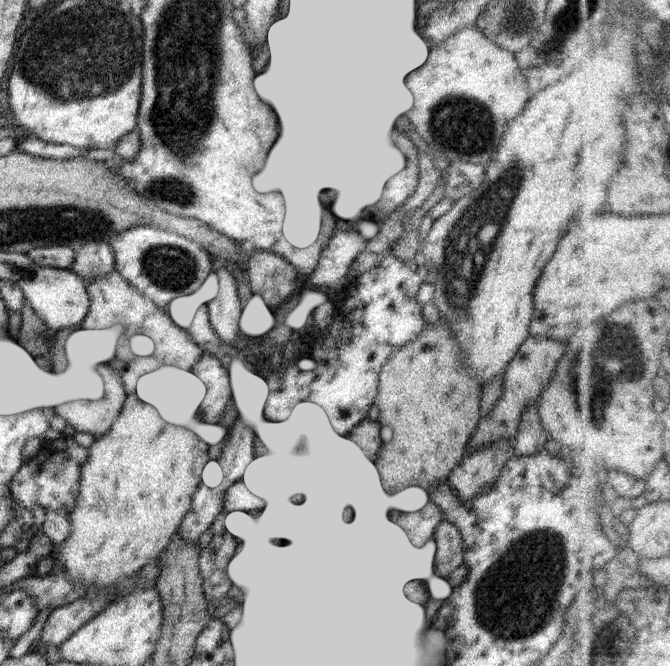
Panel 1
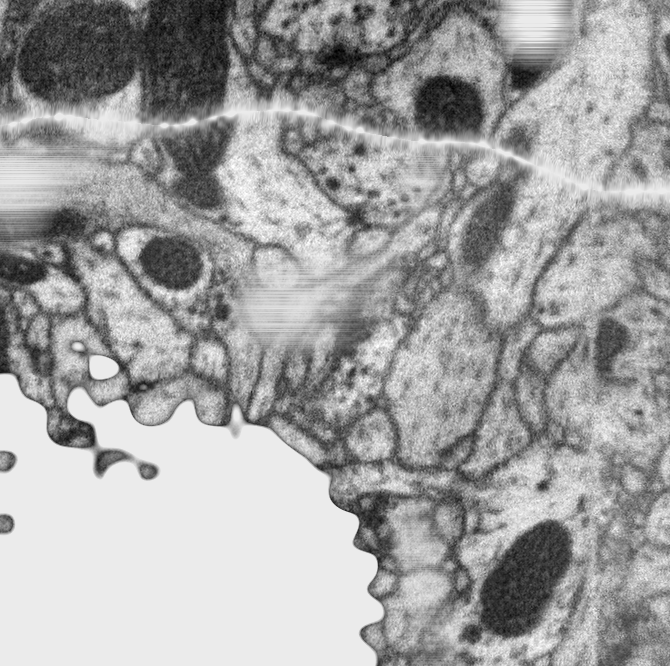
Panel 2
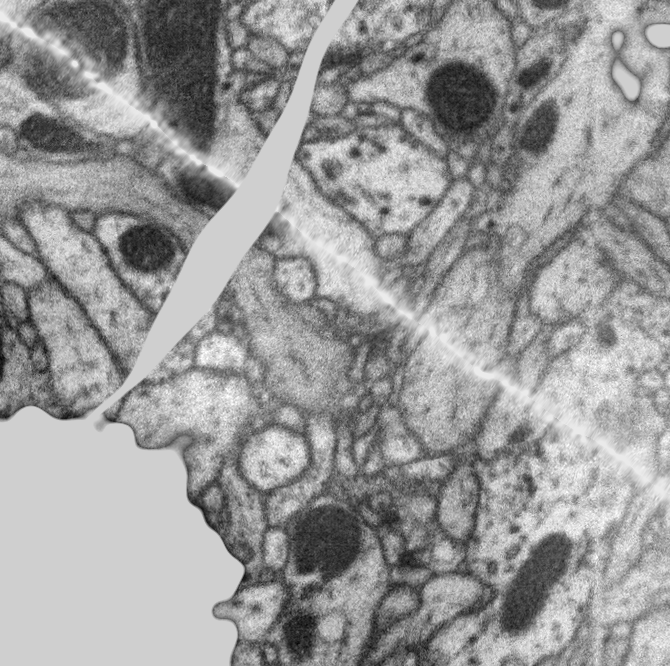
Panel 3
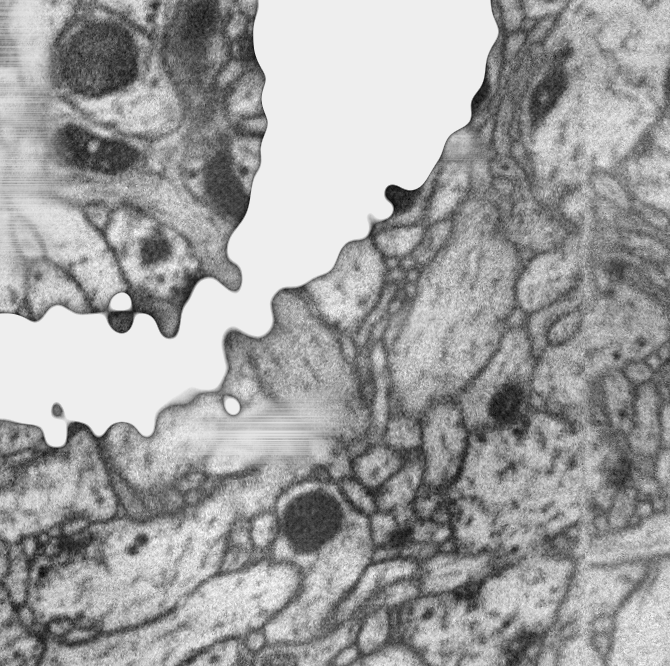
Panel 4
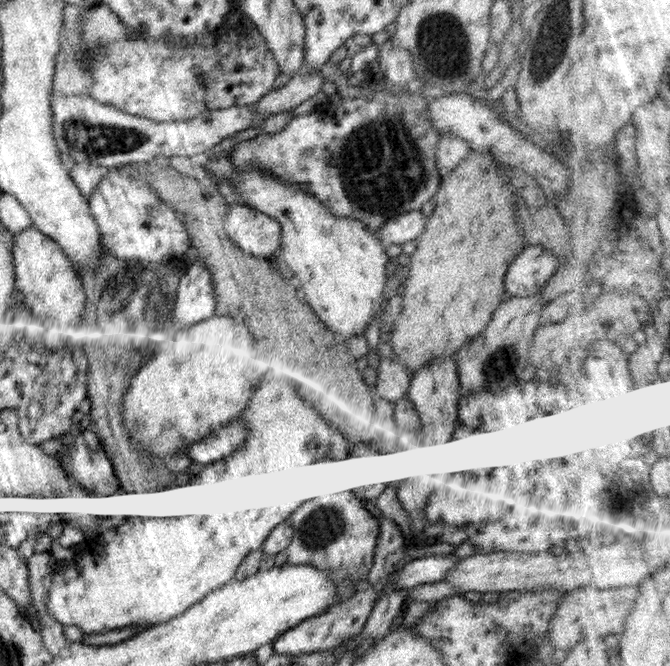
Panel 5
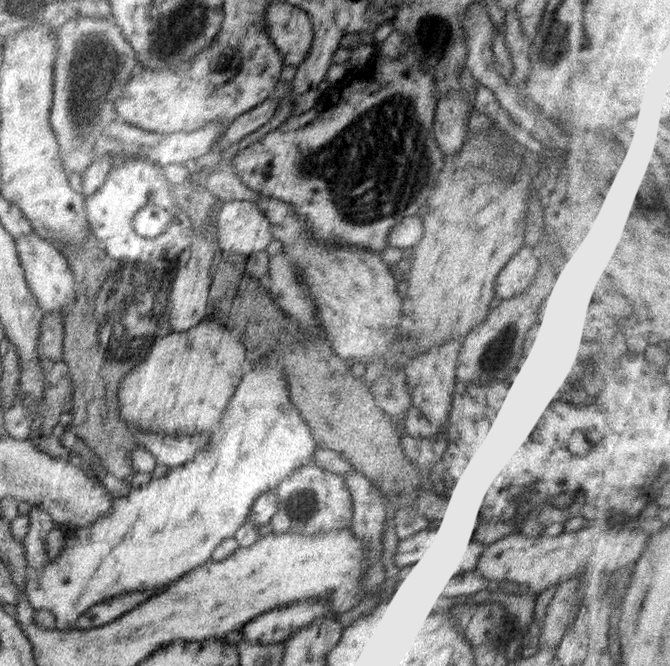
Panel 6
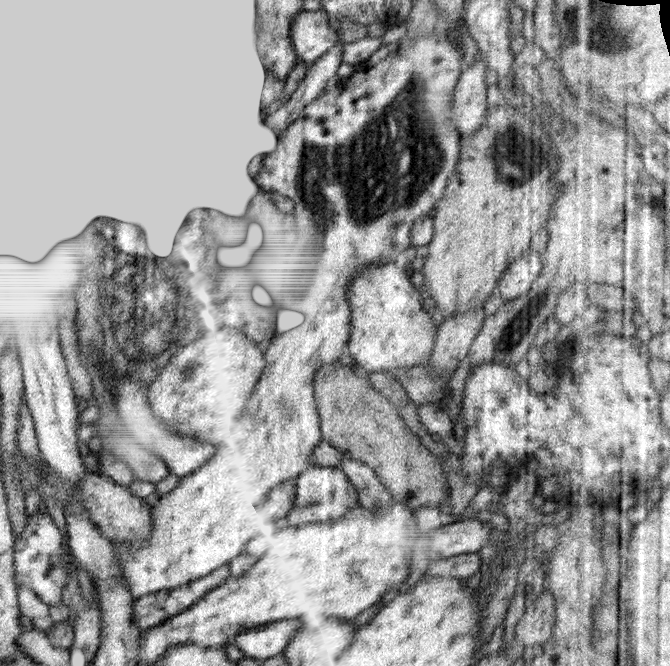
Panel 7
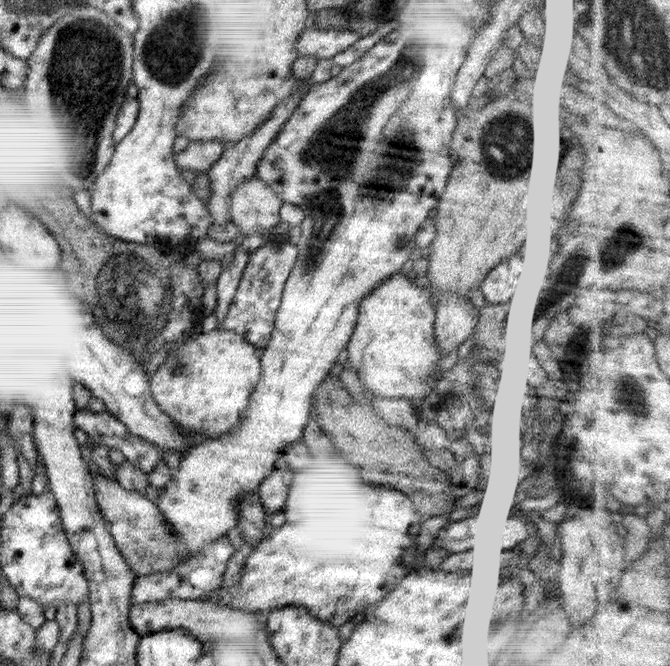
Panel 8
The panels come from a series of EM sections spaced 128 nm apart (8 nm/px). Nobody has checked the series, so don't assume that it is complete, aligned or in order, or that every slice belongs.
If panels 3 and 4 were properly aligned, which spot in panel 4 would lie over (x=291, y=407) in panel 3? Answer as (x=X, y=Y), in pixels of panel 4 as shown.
(x=273, y=395)

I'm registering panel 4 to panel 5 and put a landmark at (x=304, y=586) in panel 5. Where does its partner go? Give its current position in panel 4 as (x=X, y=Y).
(x=296, y=574)

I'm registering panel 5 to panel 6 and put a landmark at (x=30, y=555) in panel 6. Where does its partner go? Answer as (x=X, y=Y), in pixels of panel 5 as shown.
(x=56, y=570)

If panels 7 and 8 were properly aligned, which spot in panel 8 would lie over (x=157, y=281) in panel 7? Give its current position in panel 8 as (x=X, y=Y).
(x=147, y=275)

